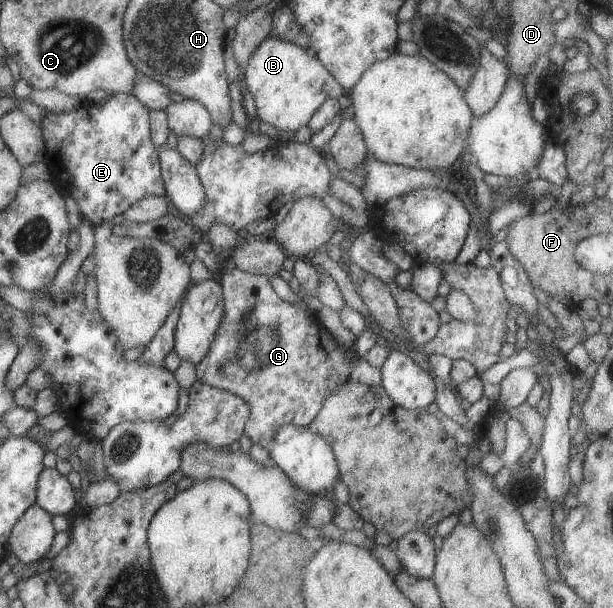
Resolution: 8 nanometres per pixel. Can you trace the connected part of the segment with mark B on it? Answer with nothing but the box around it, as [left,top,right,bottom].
[241,35,347,133]

